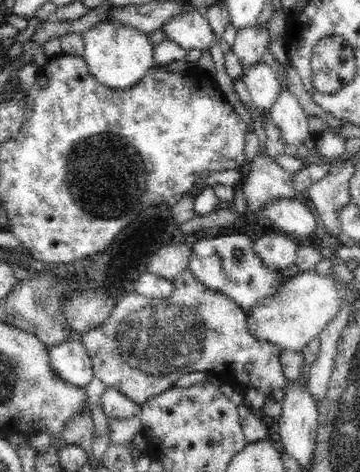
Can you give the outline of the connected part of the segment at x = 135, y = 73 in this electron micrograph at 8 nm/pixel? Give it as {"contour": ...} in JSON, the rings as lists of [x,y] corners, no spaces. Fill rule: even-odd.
{"contour":[[[100,20],[89,31],[83,33],[84,60],[88,64],[90,74],[99,84],[112,89],[128,89],[138,83],[154,65],[155,46],[149,33],[141,33],[130,25],[120,22]]]}

